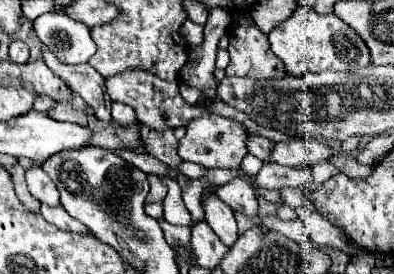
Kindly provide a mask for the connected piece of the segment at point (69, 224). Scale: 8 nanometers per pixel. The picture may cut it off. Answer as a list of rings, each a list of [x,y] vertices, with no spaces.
[[[42,205],[42,207],[40,207],[40,213],[42,213],[42,217],[44,217],[48,223],[56,225],[56,227],[62,229],[62,231],[74,231],[74,233],[84,233],[84,231],[88,231],[80,221],[72,219],[72,217],[64,211],[64,207],[48,207],[48,205]]]

